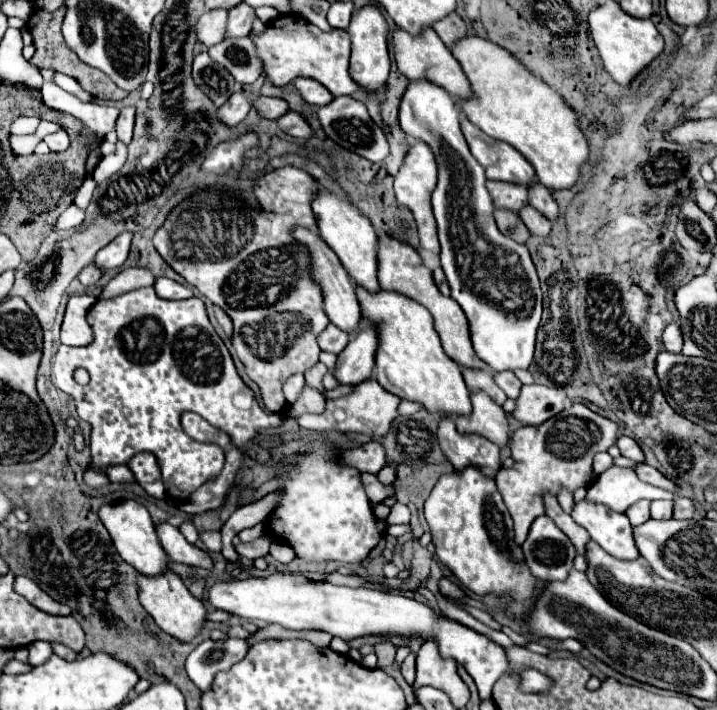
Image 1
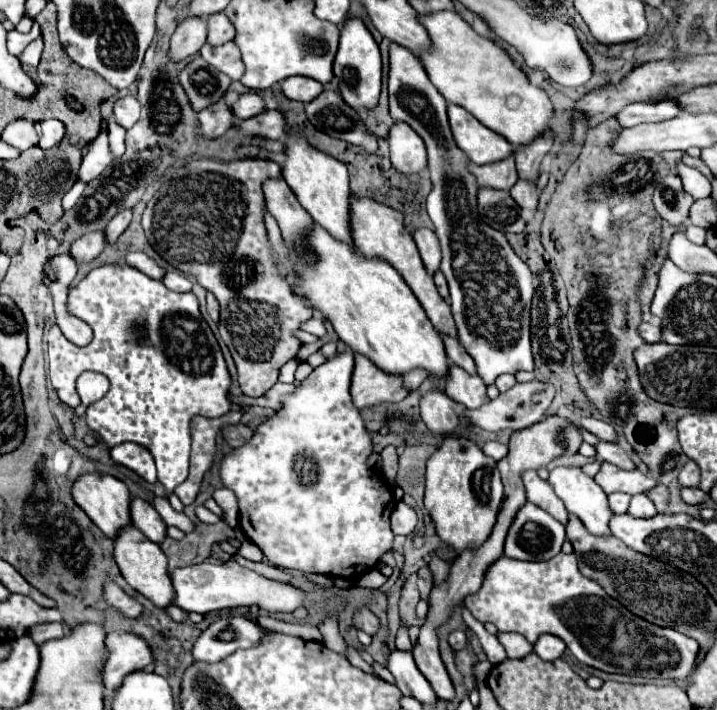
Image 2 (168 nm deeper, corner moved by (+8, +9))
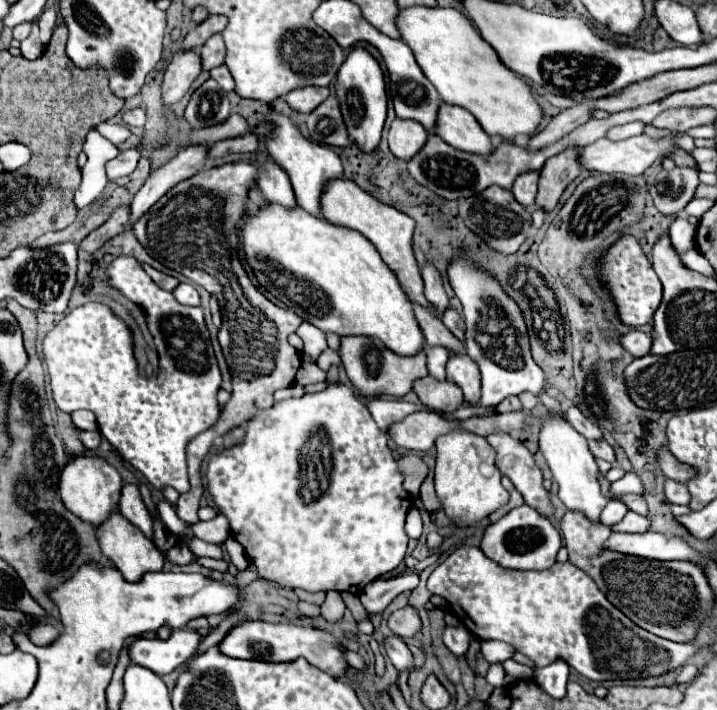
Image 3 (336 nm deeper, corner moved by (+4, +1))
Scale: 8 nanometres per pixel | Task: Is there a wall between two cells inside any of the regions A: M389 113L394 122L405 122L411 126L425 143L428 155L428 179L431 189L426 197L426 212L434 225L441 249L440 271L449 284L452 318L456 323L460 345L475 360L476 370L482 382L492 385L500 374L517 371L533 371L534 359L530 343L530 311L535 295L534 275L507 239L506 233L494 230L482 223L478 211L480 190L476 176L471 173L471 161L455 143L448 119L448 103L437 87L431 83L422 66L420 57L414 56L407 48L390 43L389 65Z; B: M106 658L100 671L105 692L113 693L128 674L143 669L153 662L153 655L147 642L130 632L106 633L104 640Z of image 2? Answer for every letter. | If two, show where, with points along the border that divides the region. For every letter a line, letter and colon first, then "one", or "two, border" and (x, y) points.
A: one
B: one

